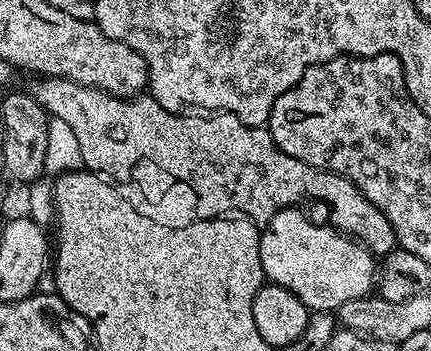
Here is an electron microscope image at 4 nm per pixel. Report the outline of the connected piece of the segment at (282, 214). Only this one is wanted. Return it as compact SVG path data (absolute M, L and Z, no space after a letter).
M297 208L280 210L273 219L264 223L259 244L259 260L266 279L274 286L287 288L287 292L295 292L295 296L299 296L299 300L303 300L303 304L311 312L335 312L343 304L347 304L347 300L366 297L375 286L374 255L349 235L334 230L328 224L320 226L319 223L312 222L307 215L300 214L301 212Z

